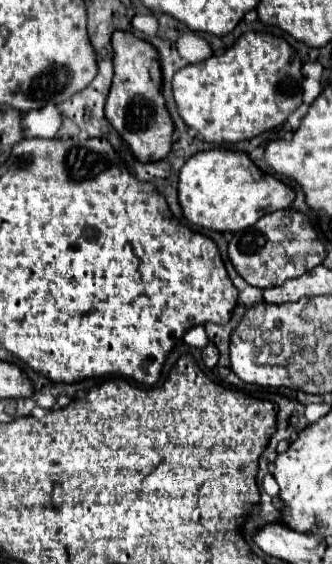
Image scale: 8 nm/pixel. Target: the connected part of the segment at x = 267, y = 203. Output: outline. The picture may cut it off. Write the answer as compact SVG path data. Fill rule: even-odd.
M211 149L193 155L179 175L179 203L183 215L205 229L241 231L257 223L261 215L287 209L295 199L295 191L269 173L263 173L245 151Z

